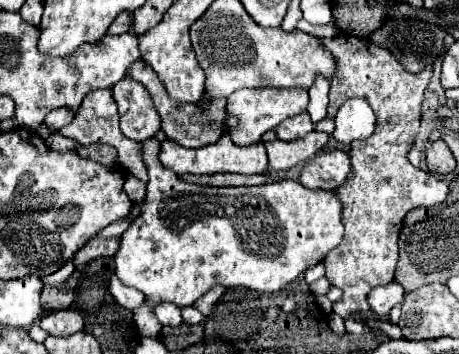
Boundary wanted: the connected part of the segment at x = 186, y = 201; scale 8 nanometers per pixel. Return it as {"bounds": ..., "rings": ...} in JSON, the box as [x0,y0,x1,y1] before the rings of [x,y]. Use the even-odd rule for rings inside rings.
{"bounds":[115,138,343,338],"rings":[[[151,138],[151,140],[145,140],[145,164],[147,164],[147,170],[149,170],[149,182],[147,182],[147,196],[145,196],[145,206],[143,206],[143,214],[139,216],[139,220],[135,220],[129,230],[123,232],[121,236],[121,246],[115,254],[115,274],[119,276],[119,280],[125,284],[125,286],[131,286],[131,288],[137,288],[145,294],[145,304],[135,308],[133,316],[135,316],[135,324],[139,328],[139,332],[143,336],[151,336],[155,338],[159,334],[159,324],[157,324],[157,318],[153,314],[153,308],[161,302],[173,302],[177,306],[191,306],[195,304],[205,292],[209,292],[215,284],[223,284],[227,288],[237,288],[237,286],[243,286],[243,288],[249,288],[249,290],[257,290],[257,292],[277,292],[281,288],[285,288],[289,282],[293,282],[303,270],[307,270],[309,266],[315,266],[317,262],[321,262],[327,252],[337,246],[343,238],[343,224],[341,224],[341,202],[335,198],[333,192],[313,192],[313,190],[307,190],[303,188],[297,180],[281,180],[281,182],[273,182],[273,184],[263,184],[263,186],[251,186],[251,188],[215,188],[215,186],[201,186],[201,184],[189,184],[189,182],[183,182],[179,180],[179,176],[173,172],[173,170],[167,170],[167,168],[161,168],[161,164],[157,164],[157,146],[159,146],[159,140]]]}

